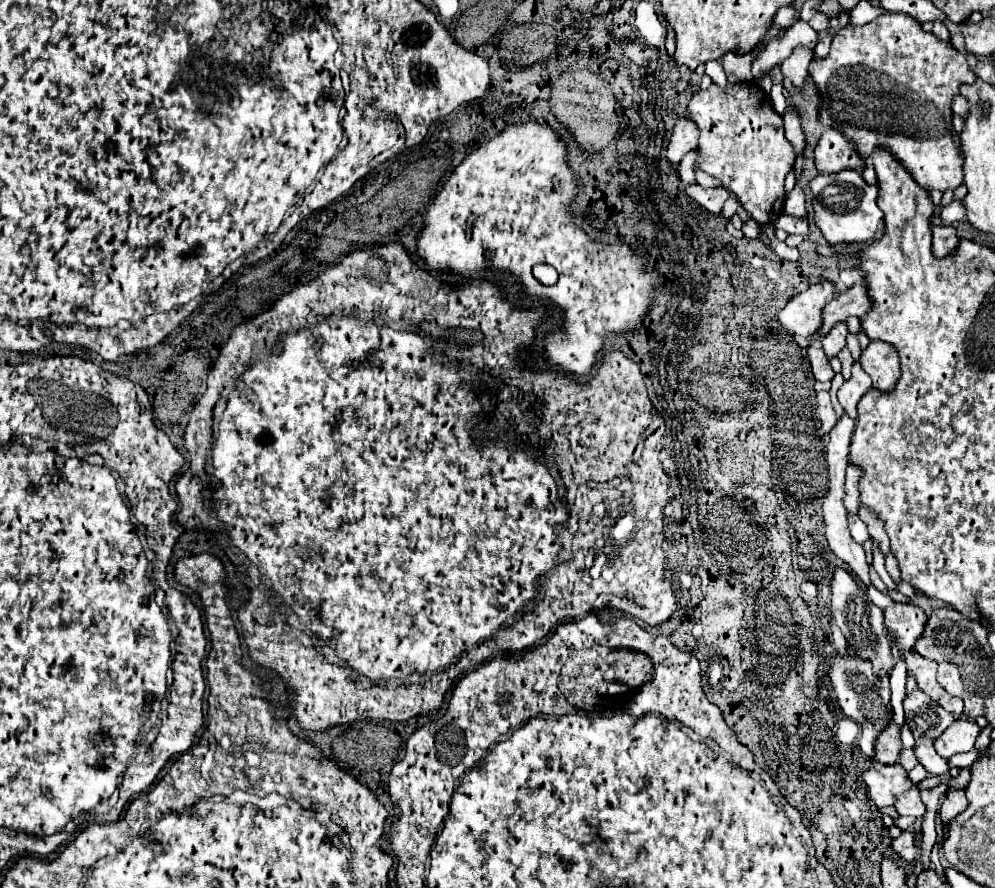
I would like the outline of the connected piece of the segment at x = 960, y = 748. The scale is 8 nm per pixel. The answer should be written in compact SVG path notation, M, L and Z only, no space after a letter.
M958 719L954 721L946 731L944 735L940 735L936 741L934 741L934 747L936 747L936 753L944 759L950 759L952 755L956 753L966 753L966 751L972 751L974 747L974 741L978 737L978 725L972 723L970 719Z

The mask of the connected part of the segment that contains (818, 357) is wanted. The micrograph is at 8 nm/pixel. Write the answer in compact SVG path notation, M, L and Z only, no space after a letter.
M808 347L808 359L810 359L810 367L812 367L816 381L830 381L834 377L834 371L832 371L822 347Z

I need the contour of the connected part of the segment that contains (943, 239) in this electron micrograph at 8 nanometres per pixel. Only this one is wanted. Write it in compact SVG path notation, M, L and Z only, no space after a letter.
M934 225L932 227L932 253L942 259L946 255L950 255L956 245L960 243L958 235L956 235L956 229L950 227L950 225Z

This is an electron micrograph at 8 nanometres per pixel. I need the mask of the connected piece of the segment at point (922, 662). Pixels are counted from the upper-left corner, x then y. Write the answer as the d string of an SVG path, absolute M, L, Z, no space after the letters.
M908 649L908 653L902 653L906 661L906 673L912 675L918 683L918 689L924 691L932 701L936 701L940 707L948 709L956 717L962 715L962 701L958 697L950 697L936 681L936 661L920 657L916 651Z

